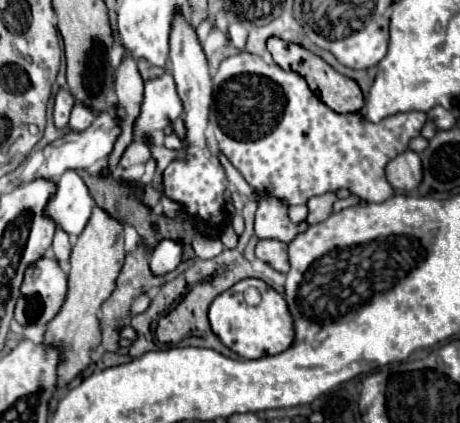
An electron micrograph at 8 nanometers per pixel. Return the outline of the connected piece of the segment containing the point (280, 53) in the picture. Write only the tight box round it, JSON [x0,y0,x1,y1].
[267,37,365,113]

